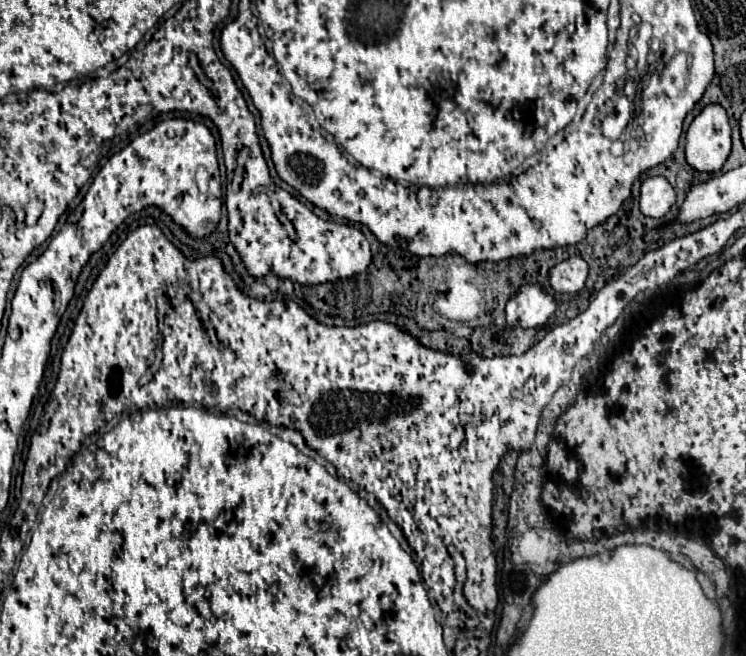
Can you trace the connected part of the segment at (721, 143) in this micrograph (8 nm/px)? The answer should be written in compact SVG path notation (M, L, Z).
M718 104L706 106L686 132L686 162L698 172L718 172L730 156L730 124Z

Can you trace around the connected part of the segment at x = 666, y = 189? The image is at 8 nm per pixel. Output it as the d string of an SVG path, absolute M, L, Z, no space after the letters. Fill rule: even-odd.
M664 176L646 178L640 188L640 212L650 218L662 218L676 202L676 192Z

